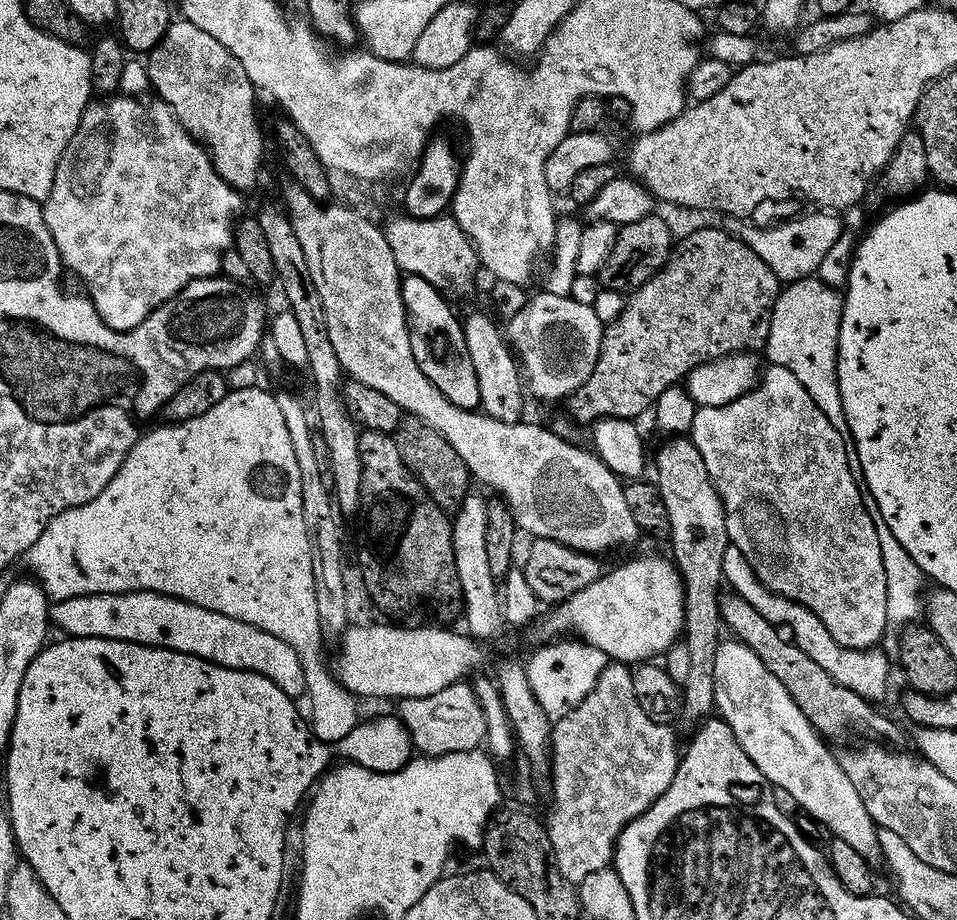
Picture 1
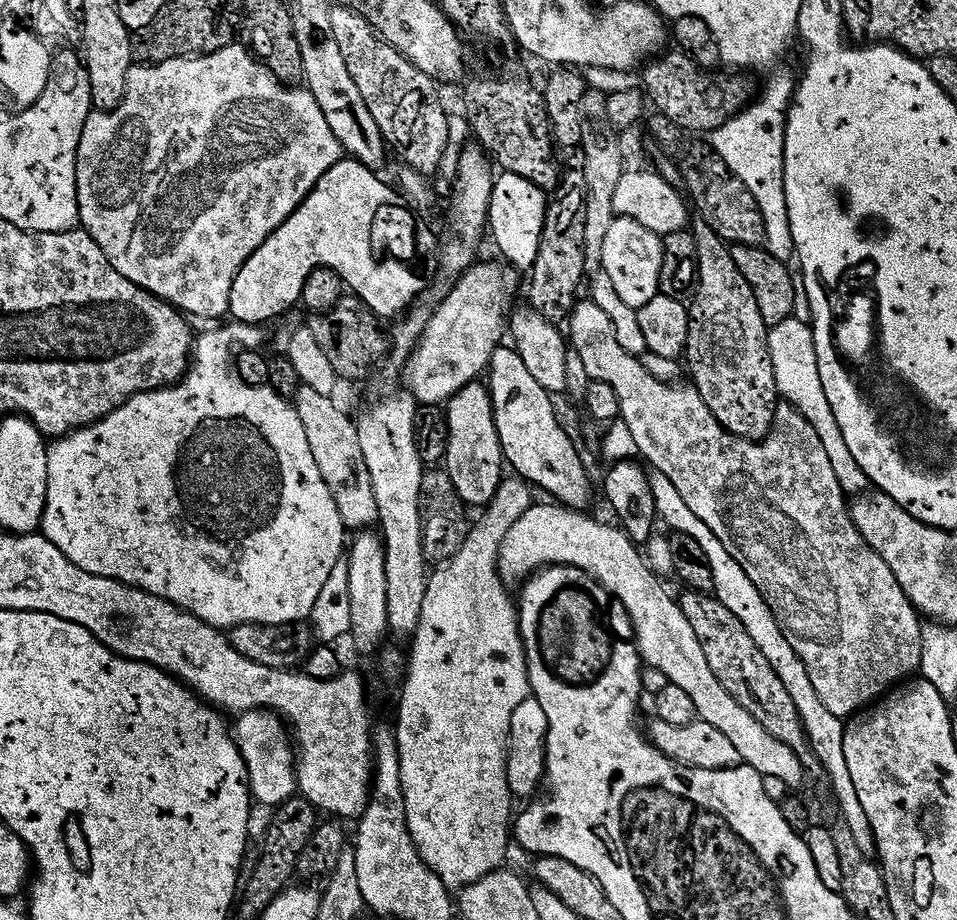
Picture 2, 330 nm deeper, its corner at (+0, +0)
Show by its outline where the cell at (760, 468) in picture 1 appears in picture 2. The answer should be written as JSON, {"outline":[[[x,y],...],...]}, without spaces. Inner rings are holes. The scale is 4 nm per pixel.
{"outline":[[[577,299],[566,317],[567,324],[567,343],[570,345],[571,351],[576,352],[578,358],[582,358],[582,366],[586,366],[588,379],[606,382],[614,390],[620,406],[619,419],[626,426],[626,430],[630,430],[630,438],[634,438],[637,453],[641,457],[644,455],[652,463],[651,467],[655,471],[666,474],[666,478],[670,478],[670,482],[674,482],[674,490],[678,490],[678,494],[682,494],[682,502],[686,502],[686,506],[690,506],[690,510],[694,510],[694,514],[698,514],[698,518],[702,518],[702,522],[706,522],[706,526],[710,526],[710,530],[718,538],[718,542],[722,542],[724,549],[738,561],[742,570],[746,570],[746,578],[750,578],[750,582],[754,582],[754,586],[758,590],[758,594],[762,594],[770,614],[774,614],[774,618],[785,633],[791,634],[797,641],[809,640],[812,643],[802,644],[800,641],[796,644],[796,653],[802,666],[806,666],[806,674],[810,678],[815,692],[818,693],[822,706],[826,706],[826,710],[830,710],[830,714],[848,718],[859,713],[865,706],[871,705],[877,698],[883,697],[889,689],[899,685],[905,678],[911,677],[920,666],[922,617],[906,598],[902,586],[898,586],[894,574],[890,574],[890,566],[886,566],[886,562],[882,562],[879,554],[866,543],[860,531],[854,526],[849,501],[838,482],[838,477],[834,474],[833,467],[830,466],[830,458],[827,456],[825,448],[822,447],[822,442],[815,433],[814,426],[810,426],[810,422],[806,422],[806,418],[802,418],[798,409],[787,402],[780,402],[774,410],[769,432],[762,439],[747,440],[744,437],[738,437],[728,432],[715,420],[709,406],[706,406],[699,396],[698,390],[691,383],[659,381],[658,378],[654,378],[654,375],[648,374],[643,369],[639,356],[631,356],[626,350],[622,350],[622,346],[618,346],[618,342],[614,338],[614,326],[610,326],[610,318],[606,318],[606,313],[592,299]]]}

